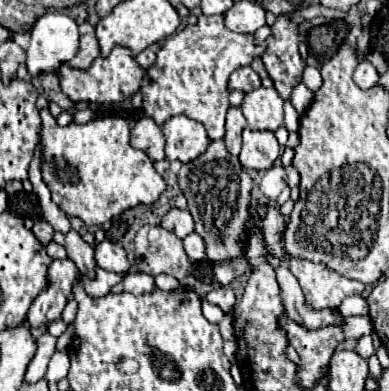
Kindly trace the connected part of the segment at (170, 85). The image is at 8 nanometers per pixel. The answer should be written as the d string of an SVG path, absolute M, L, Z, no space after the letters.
M199 17L199 25L187 25L183 31L171 35L161 51L157 63L147 69L151 85L141 89L143 111L161 127L173 115L185 115L205 125L209 139L223 139L225 113L229 109L229 75L261 55L265 45L255 45L253 35L233 33L223 25L223 17Z

